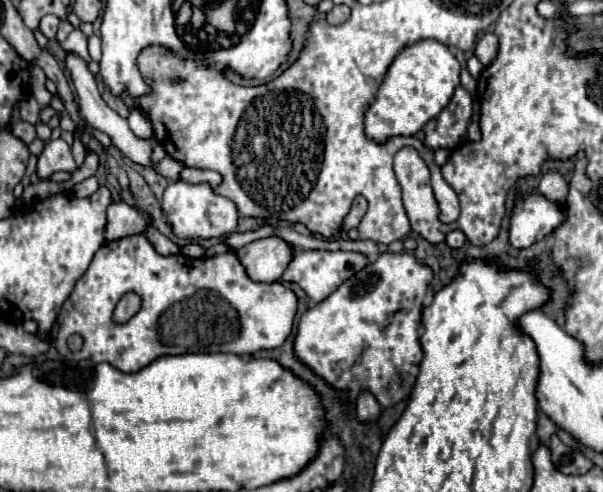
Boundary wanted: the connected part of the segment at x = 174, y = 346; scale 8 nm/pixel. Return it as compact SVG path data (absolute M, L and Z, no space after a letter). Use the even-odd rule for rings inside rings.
M146 235L122 237L118 241L104 243L82 279L78 279L74 291L62 305L52 331L50 343L62 353L66 359L90 359L94 363L110 363L112 367L134 373L152 363L162 355L184 355L184 353L234 353L234 355L252 355L260 349L280 347L292 331L294 313L298 299L296 295L284 287L282 283L254 283L246 277L244 267L236 259L234 253L224 253L216 257L192 259L186 255L170 255L162 257L154 251ZM128 291L134 291L142 297L142 309L128 323L116 325L112 321L112 313L120 297ZM74 333L84 337L84 347L78 353L70 353L66 347L66 339Z

